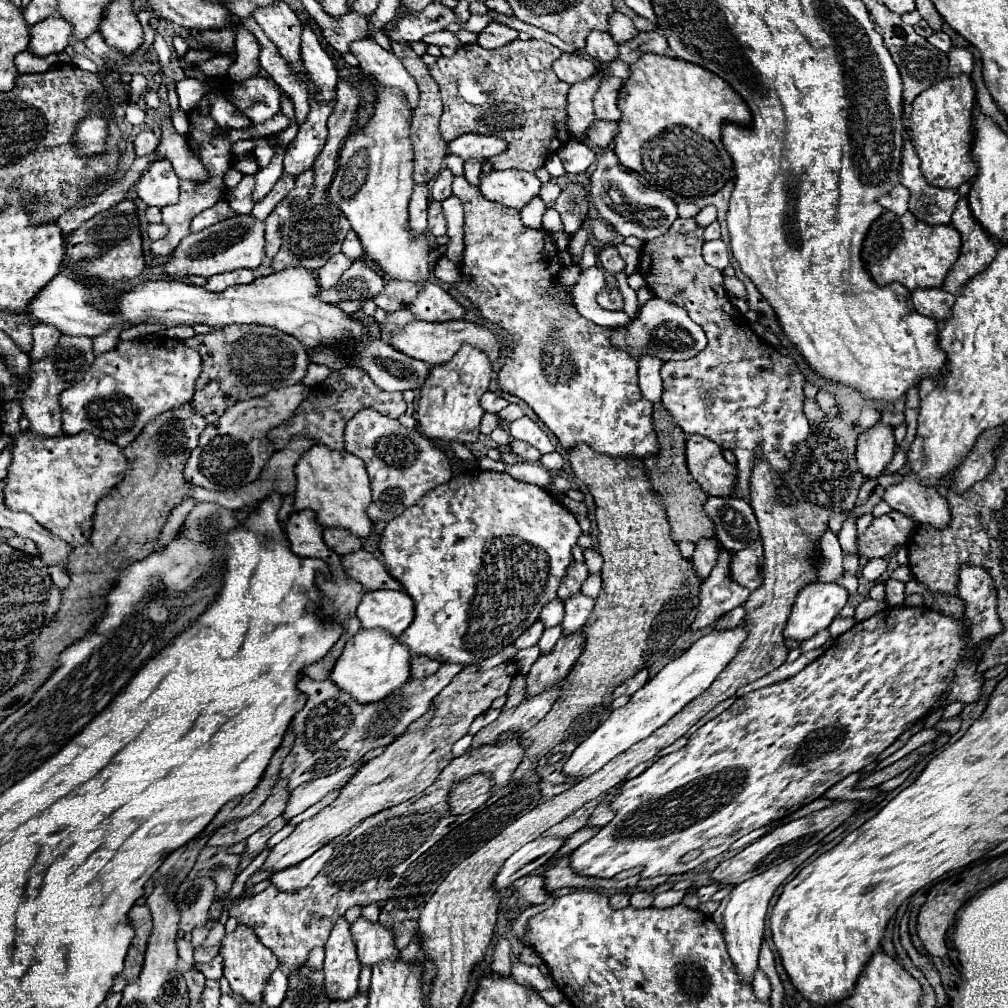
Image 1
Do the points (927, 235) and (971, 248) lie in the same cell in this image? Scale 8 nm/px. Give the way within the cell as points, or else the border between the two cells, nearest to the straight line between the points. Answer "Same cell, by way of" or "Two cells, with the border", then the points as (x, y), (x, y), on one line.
Two cells, with the border (943, 287), (946, 276), (948, 276), (956, 260), (960, 257), (962, 247), (961, 234), (951, 223)

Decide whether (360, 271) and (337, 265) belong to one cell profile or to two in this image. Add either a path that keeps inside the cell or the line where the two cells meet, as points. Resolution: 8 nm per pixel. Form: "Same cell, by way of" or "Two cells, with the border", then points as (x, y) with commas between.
Two cells, with the border (321, 289), (333, 290), (337, 287), (344, 272), (352, 265), (352, 261)

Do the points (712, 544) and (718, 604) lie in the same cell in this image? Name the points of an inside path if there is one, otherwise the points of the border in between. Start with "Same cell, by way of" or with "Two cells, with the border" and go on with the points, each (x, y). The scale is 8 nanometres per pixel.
Two cells, with the border (701, 581), (704, 581), (710, 575), (712, 568), (714, 568), (714, 566), (716, 565), (717, 551), (719, 550), (720, 545)

